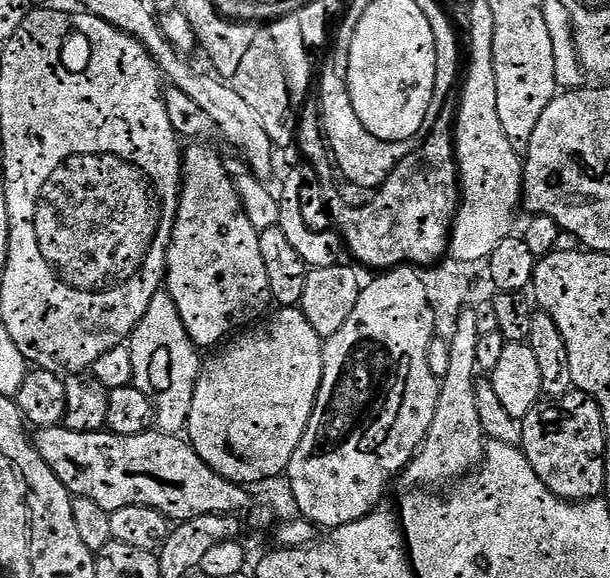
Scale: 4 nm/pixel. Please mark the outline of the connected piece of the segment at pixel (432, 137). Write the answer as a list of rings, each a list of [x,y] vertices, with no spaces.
[[[453,99],[444,102],[432,130],[426,135],[424,143],[416,151],[408,154],[394,167],[392,174],[380,185],[374,194],[378,197],[376,204],[368,208],[366,216],[354,219],[350,216],[336,216],[336,228],[345,247],[362,264],[374,270],[393,270],[399,266],[419,266],[434,264],[448,252],[450,234],[455,215],[460,203],[460,173],[455,160],[455,115],[456,104]]]

